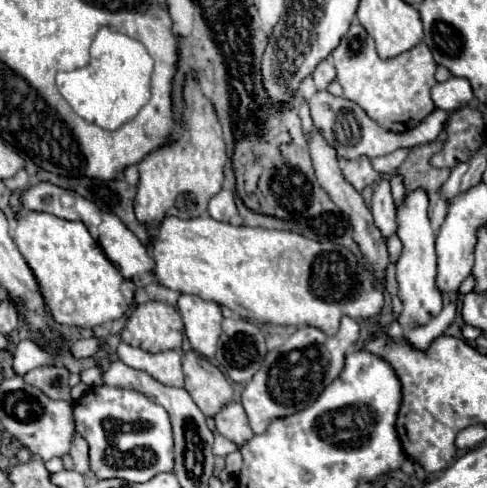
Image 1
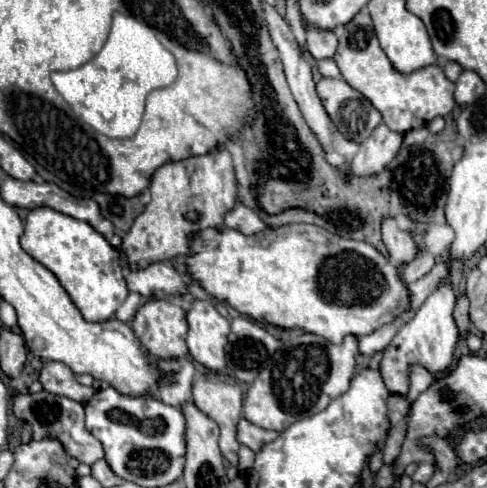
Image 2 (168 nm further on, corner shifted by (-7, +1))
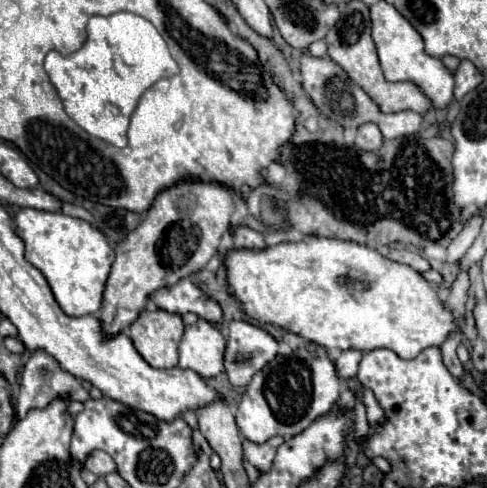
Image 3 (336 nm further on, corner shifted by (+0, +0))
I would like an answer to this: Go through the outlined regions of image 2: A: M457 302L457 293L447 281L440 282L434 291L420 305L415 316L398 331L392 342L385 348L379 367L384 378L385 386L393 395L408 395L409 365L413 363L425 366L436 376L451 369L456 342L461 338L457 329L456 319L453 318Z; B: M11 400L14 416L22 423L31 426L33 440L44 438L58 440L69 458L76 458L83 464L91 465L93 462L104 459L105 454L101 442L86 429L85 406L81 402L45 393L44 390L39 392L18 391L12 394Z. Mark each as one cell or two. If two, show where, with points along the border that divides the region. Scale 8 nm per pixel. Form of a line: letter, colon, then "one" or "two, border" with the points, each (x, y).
A: one
B: one

